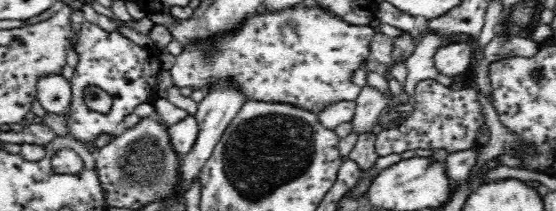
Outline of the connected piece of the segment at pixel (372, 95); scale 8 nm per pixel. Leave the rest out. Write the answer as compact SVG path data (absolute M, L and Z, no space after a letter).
M365 86L356 99L356 111L352 123L354 132L372 131L375 120L384 114L391 105L391 101L385 98L379 88Z

